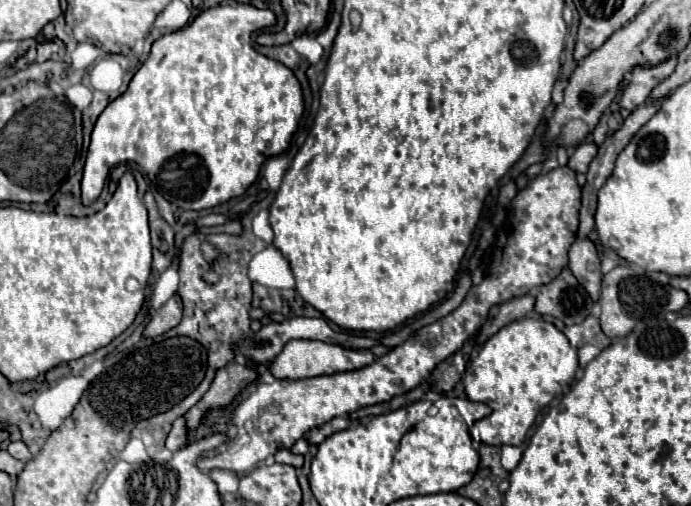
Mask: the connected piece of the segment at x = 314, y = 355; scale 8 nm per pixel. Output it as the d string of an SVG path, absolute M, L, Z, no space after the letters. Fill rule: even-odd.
M290 340L284 350L272 360L270 372L274 378L288 378L288 380L304 380L304 378L314 378L322 374L336 374L336 372L346 372L346 370L358 370L374 362L374 356L370 350L354 350L354 348L344 348L338 344L328 344L328 342L316 342L316 340Z

